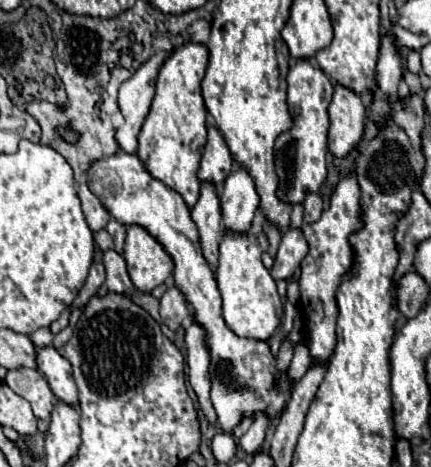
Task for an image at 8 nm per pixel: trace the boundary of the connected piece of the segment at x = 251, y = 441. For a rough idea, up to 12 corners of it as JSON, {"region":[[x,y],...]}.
{"region":[[257,415],[239,439],[245,451],[257,451],[265,439],[269,419]]}

